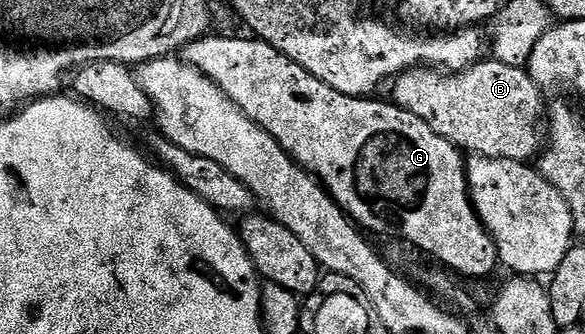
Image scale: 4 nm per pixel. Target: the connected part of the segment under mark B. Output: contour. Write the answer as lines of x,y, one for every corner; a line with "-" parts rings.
494,59
478,61
470,69
462,69
459,73
416,67
400,73
390,89
394,104
417,115
417,119
425,119
425,123
429,123
429,127
433,127
433,131
437,131
441,139
449,139
449,143
453,143
455,148
464,154
489,159
504,157
510,161
527,163
532,160
531,156
534,158
540,152
539,117
541,121
545,113
545,102
542,91
537,87
537,83
533,83
526,68
509,67
509,63

